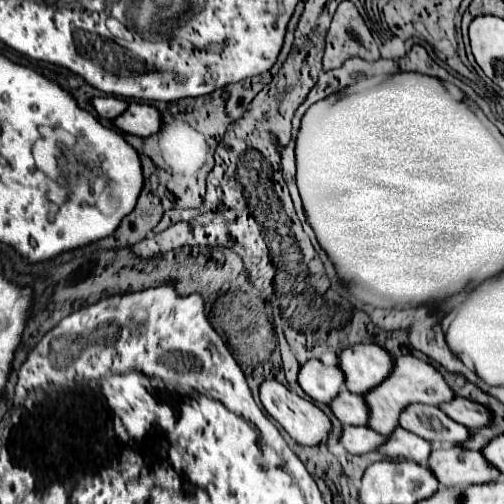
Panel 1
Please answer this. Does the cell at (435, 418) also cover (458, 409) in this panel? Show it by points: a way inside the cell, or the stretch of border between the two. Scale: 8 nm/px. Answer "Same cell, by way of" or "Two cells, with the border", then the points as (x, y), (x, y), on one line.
Two cells, with the border (441, 408), (446, 415), (455, 419), (458, 423), (466, 425), (473, 432)

